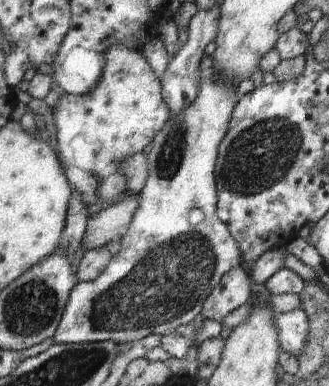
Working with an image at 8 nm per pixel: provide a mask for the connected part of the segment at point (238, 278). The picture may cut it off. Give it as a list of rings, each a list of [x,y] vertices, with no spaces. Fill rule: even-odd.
[[[240,265],[230,269],[204,300],[201,314],[206,320],[221,323],[226,315],[248,304],[248,299],[253,297],[251,280],[246,266]]]

